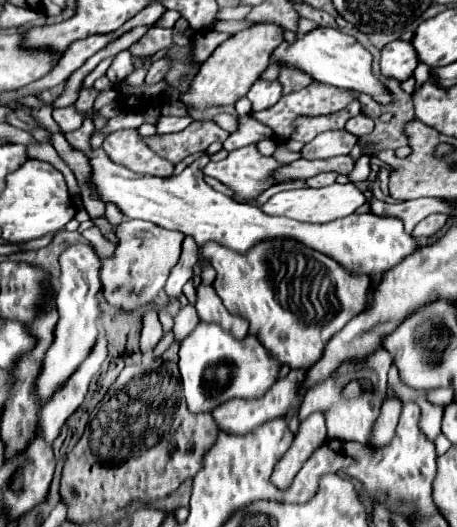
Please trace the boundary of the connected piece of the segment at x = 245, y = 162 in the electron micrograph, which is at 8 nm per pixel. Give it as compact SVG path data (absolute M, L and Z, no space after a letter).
M247 145L231 151L229 157L219 163L209 161L205 175L219 179L235 191L237 201L247 203L273 185L269 175L277 167L281 167L281 163L277 163L273 157L265 157L257 151L255 145Z

